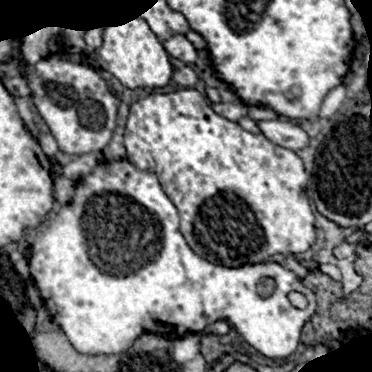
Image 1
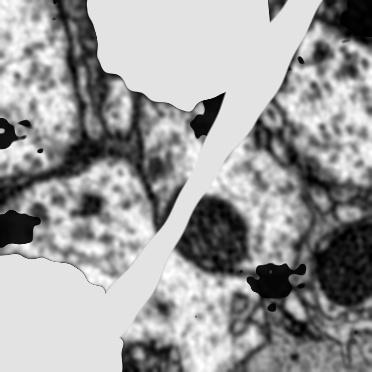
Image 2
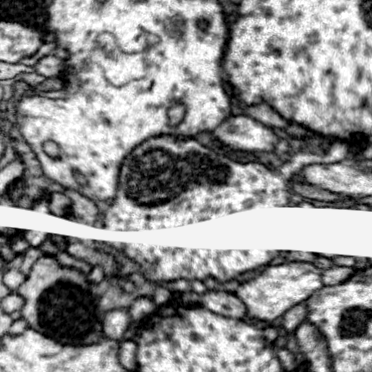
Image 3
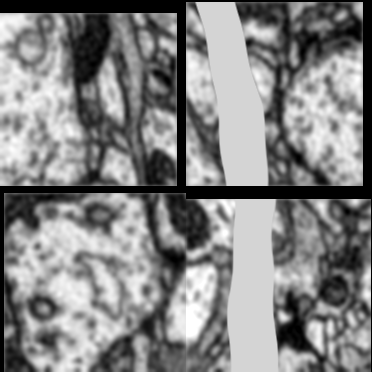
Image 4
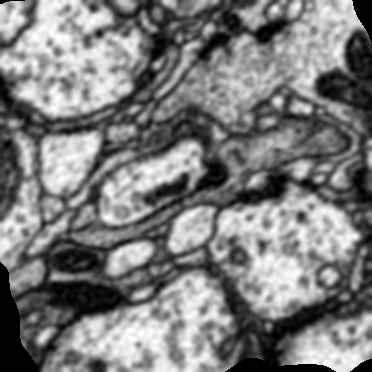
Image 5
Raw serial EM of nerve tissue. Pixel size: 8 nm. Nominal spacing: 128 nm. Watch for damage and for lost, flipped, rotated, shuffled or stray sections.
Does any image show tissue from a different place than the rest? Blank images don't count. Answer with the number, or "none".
none

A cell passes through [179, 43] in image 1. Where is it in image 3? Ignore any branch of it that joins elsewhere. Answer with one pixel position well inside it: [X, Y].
[313, 347]

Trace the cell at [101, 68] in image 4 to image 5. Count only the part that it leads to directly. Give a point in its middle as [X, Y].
[123, 257]

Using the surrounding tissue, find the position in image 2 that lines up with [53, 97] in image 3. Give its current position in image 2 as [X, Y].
[181, 349]

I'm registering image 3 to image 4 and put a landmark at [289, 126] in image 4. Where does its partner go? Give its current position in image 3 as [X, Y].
[207, 324]

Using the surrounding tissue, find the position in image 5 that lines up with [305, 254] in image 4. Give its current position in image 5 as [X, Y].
[208, 72]

